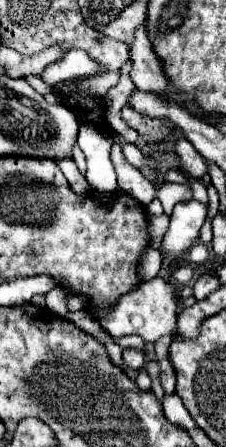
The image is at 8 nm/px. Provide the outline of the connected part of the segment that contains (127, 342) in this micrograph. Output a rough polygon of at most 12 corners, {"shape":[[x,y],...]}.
{"shape":[[137,335],[115,339],[123,349],[147,351],[145,341]]}

